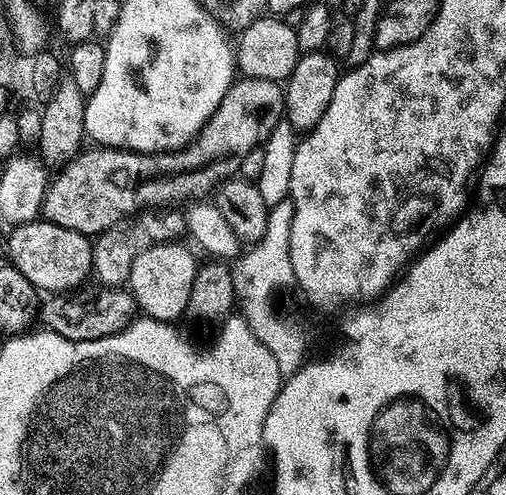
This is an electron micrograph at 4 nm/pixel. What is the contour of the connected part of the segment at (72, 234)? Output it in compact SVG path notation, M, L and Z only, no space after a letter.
M34 219L30 223L15 225L9 232L8 254L11 258L11 265L28 279L28 282L44 294L68 294L79 289L91 275L92 248L93 243L89 237L82 235L80 231L67 230L62 226L55 226L48 220Z

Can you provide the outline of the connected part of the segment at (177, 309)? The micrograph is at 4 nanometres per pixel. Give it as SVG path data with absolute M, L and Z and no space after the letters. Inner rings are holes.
M180 242L155 243L132 262L126 284L134 304L147 319L171 323L185 315L198 262L184 246Z

